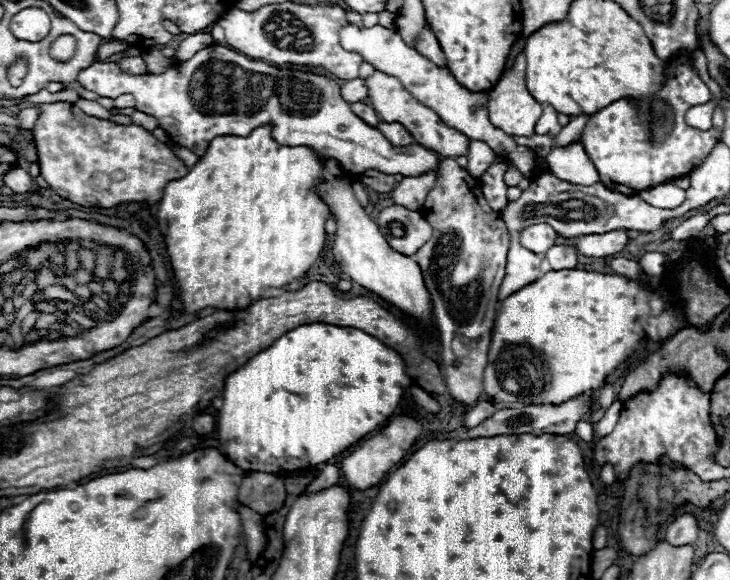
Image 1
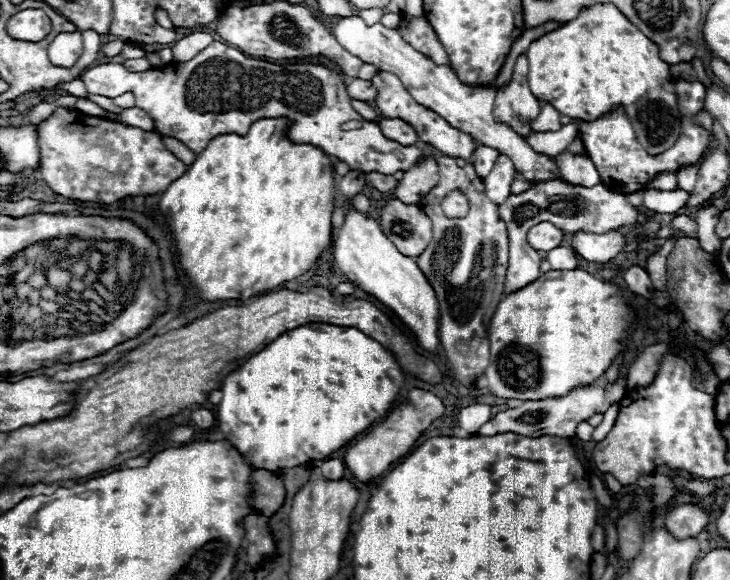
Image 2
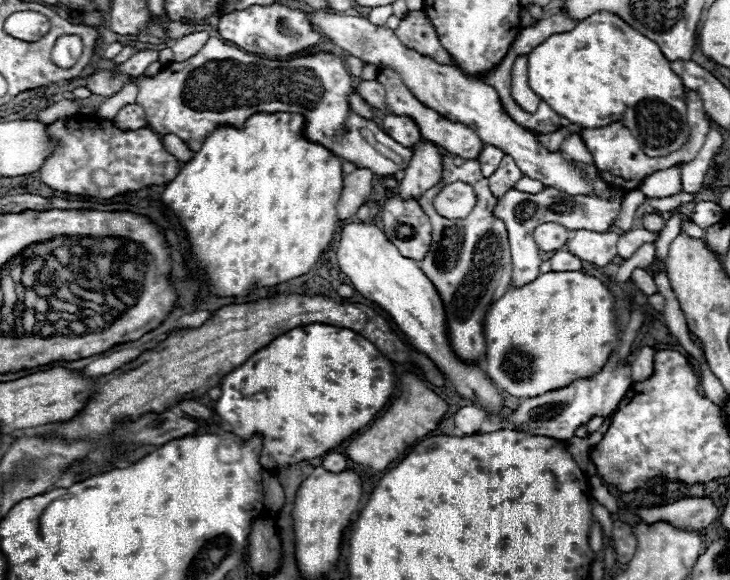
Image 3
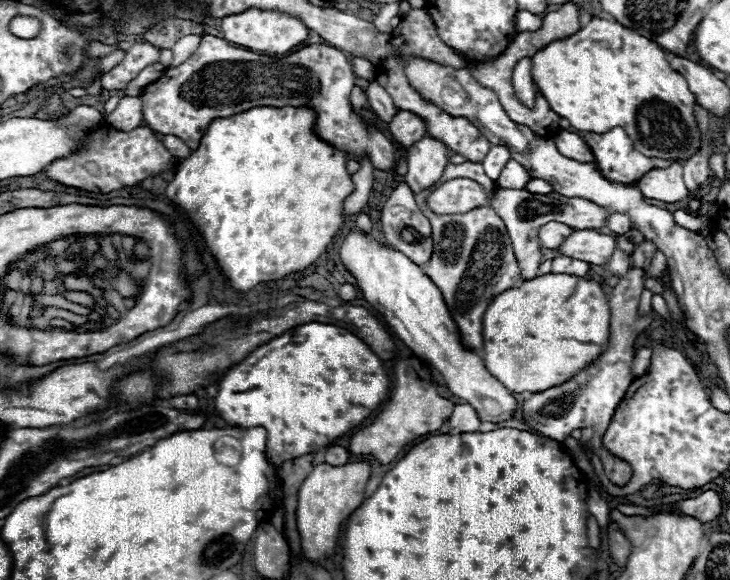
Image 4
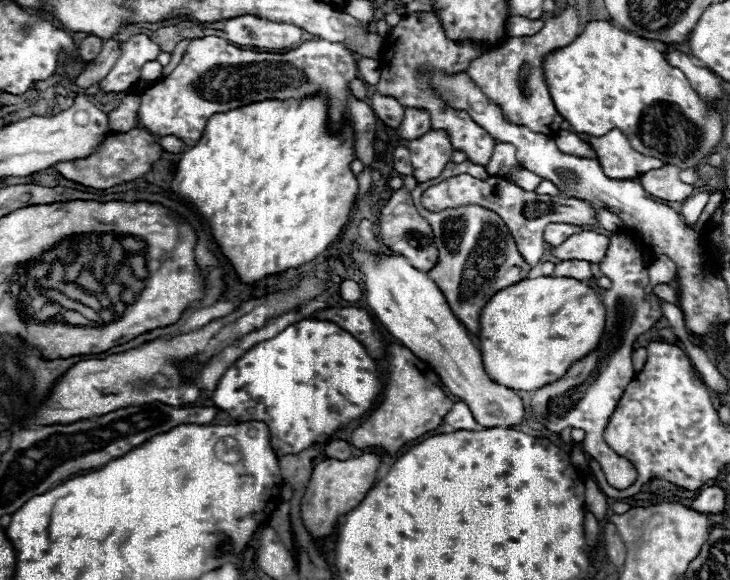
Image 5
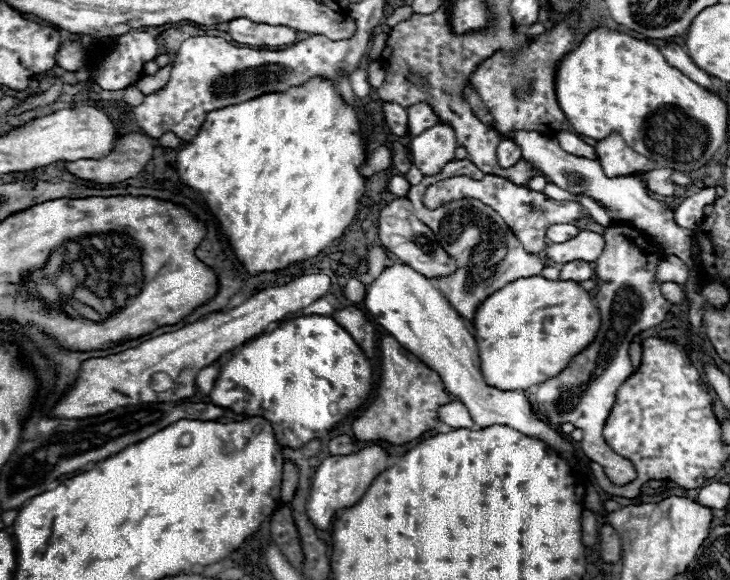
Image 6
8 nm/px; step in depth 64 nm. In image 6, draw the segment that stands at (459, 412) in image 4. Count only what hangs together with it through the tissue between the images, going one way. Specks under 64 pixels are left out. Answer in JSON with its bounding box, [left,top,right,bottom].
[440,402,478,430]

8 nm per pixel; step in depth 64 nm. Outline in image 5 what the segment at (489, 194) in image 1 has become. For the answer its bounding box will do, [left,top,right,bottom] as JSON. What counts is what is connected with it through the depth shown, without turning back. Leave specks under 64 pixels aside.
[502,166,542,190]

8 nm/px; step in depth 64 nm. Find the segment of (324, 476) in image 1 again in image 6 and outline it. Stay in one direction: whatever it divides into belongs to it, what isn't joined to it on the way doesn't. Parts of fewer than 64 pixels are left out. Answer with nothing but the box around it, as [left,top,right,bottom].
[328,436,360,456]

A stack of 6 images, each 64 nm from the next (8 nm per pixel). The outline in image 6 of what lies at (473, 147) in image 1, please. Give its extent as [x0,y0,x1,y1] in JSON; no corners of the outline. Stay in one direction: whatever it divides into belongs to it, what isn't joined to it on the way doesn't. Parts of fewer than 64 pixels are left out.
[496,140,520,170]

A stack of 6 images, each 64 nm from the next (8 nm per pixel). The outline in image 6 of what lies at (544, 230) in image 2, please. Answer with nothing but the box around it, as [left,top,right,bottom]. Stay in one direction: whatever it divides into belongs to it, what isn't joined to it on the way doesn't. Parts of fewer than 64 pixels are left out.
[546,224,580,244]

